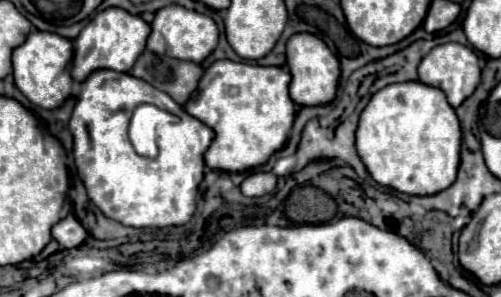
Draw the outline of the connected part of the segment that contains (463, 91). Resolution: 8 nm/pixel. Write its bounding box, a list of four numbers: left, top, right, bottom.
[418,42,480,108]

